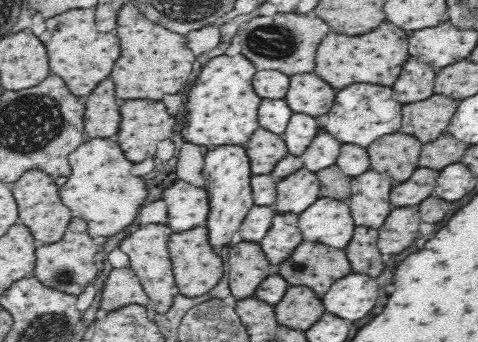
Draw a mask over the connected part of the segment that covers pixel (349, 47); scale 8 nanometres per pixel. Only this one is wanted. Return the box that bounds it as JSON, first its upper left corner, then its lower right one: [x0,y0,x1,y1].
[315,22,409,90]

